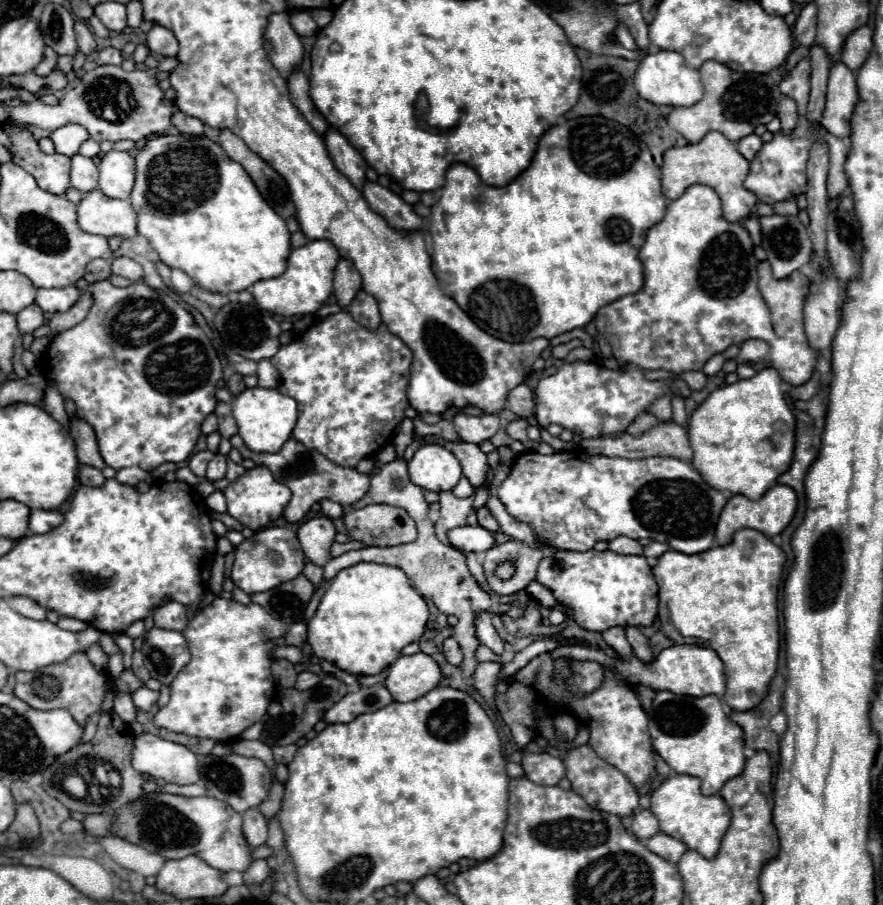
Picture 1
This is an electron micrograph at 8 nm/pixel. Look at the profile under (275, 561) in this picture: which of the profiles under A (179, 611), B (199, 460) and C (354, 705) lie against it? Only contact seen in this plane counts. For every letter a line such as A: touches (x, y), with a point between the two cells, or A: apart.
A: apart
B: apart
C: apart

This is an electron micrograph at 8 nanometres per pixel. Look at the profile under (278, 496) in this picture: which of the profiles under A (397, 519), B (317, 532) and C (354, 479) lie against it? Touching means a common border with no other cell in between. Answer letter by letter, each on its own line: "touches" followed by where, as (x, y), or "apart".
A: apart
B: apart
C: touches (280, 483)

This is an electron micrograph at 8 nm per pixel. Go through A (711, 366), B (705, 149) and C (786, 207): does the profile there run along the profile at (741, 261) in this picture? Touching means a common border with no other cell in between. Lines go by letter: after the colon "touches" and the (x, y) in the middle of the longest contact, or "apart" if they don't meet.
A: touches (710, 358)
B: touches (717, 196)
C: apart

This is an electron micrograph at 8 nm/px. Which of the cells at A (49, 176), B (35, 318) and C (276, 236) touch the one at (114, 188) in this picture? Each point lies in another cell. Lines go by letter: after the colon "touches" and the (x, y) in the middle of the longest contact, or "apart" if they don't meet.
A: apart
B: apart
C: touches (131, 190)

